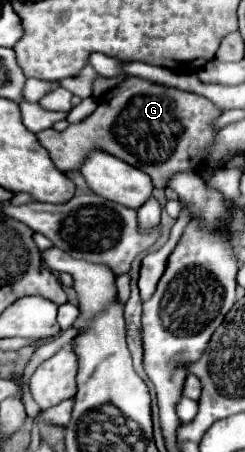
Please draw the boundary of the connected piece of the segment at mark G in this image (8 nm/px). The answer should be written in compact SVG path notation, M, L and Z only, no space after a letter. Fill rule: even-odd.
M126 76L126 80L108 90L100 100L96 112L84 122L70 124L64 132L48 128L36 134L60 172L78 172L92 150L112 154L146 172L154 188L166 188L168 180L178 172L196 172L204 166L218 132L214 120L222 114L208 98L144 78Z

